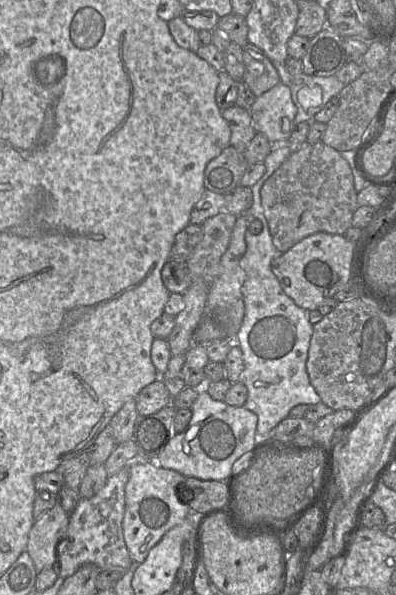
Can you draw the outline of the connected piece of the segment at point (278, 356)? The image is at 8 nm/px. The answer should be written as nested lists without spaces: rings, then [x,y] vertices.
[[[288,142],[271,143],[272,149],[264,160],[265,172],[252,186],[253,203],[247,212],[249,219],[257,219],[262,223],[259,234],[245,232],[246,251],[239,265],[246,272],[246,280],[241,288],[245,304],[245,314],[241,327],[233,344],[239,346],[243,354],[244,370],[239,382],[247,387],[247,400],[244,408],[254,412],[258,417],[256,440],[269,437],[271,431],[285,418],[290,410],[300,404],[317,404],[322,402],[320,396],[311,385],[306,370],[306,361],[313,325],[306,316],[306,310],[298,307],[285,294],[277,277],[271,270],[273,259],[280,252],[273,245],[267,219],[261,204],[260,191],[265,181],[296,150],[296,146]]]

